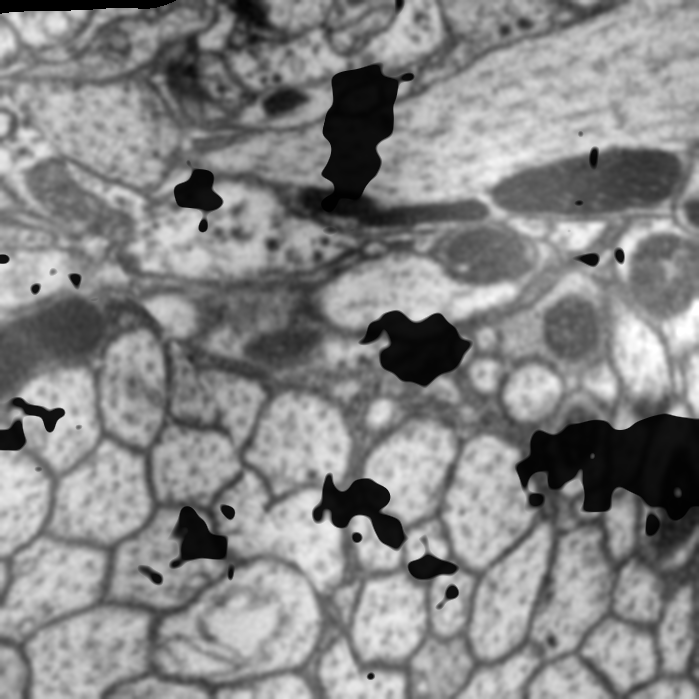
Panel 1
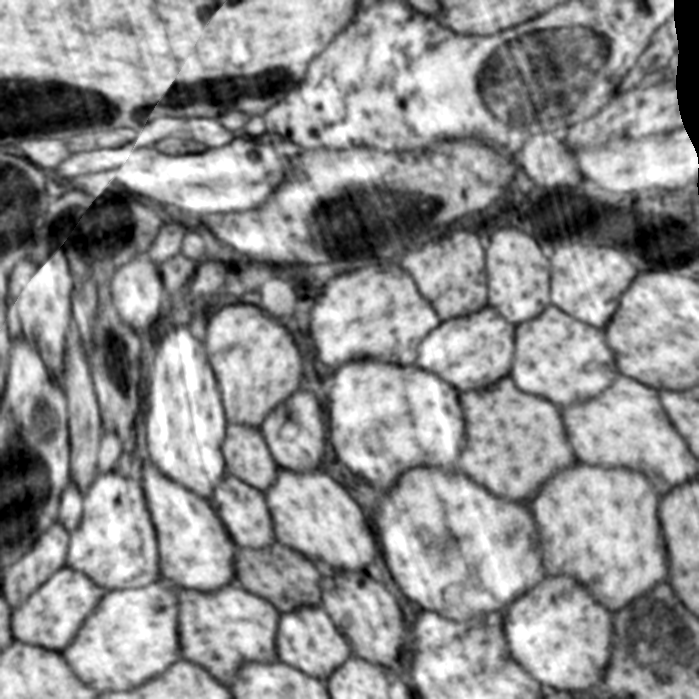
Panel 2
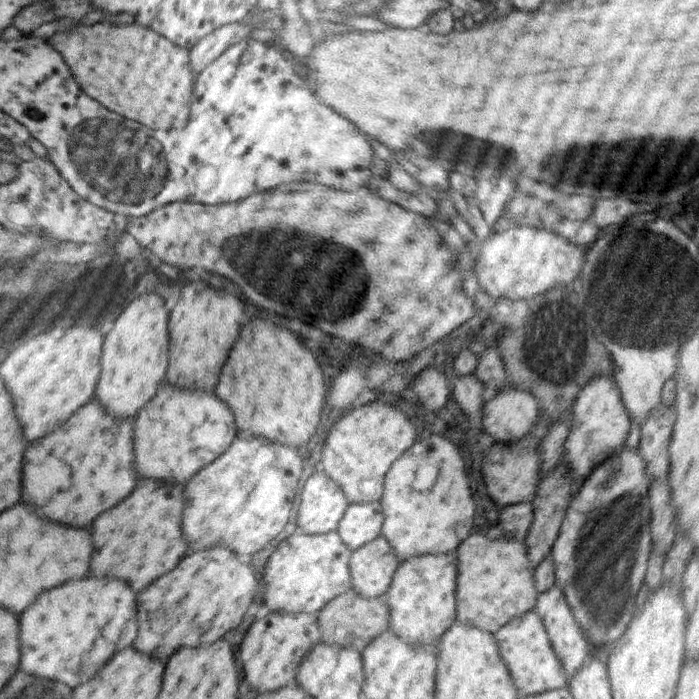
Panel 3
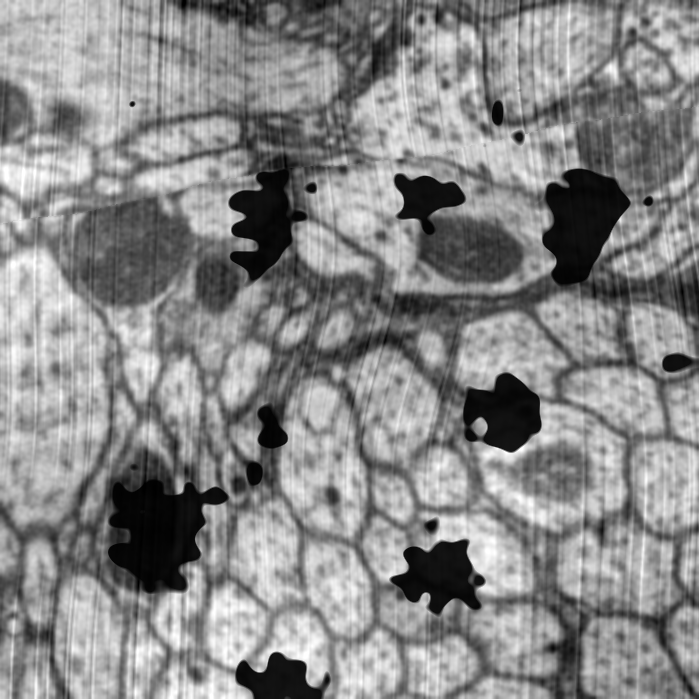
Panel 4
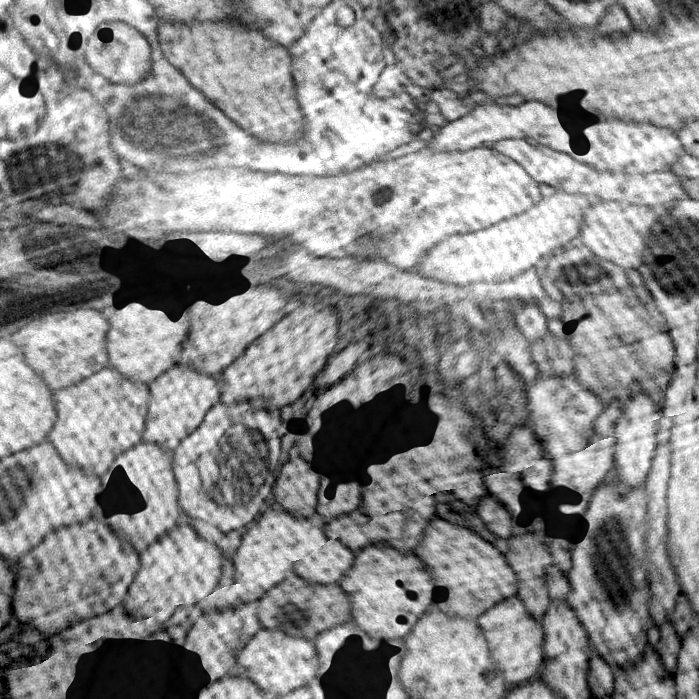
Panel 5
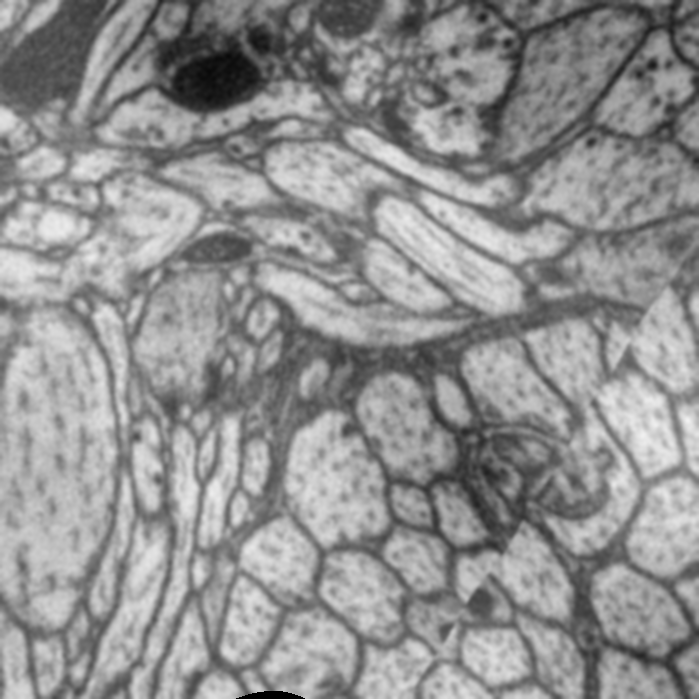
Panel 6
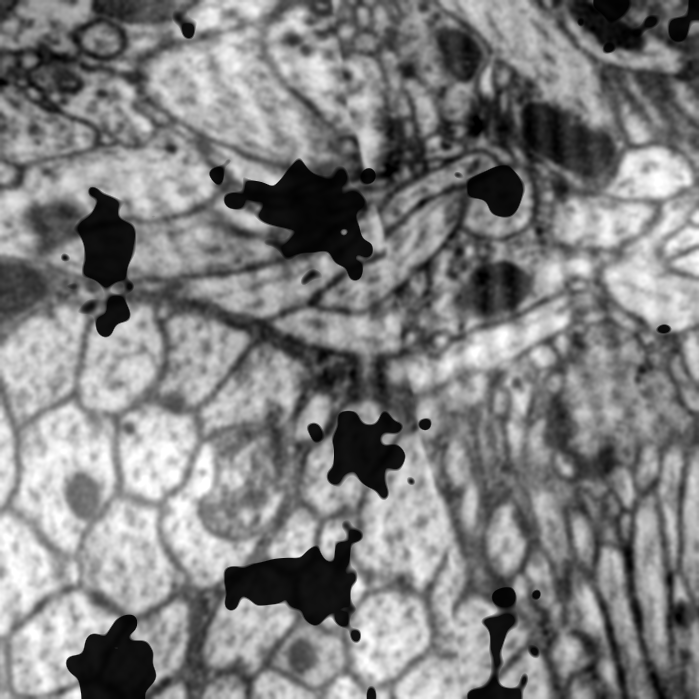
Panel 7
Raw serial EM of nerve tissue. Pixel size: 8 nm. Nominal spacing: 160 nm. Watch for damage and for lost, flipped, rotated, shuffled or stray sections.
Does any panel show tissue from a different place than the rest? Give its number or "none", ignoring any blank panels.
none

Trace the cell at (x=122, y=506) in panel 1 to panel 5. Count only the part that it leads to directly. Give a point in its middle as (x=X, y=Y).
(x=100, y=417)

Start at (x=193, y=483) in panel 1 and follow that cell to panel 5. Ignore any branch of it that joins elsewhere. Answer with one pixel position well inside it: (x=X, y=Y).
(x=179, y=399)

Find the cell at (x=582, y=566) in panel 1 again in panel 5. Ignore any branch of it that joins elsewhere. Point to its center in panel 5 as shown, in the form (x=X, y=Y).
(x=468, y=569)

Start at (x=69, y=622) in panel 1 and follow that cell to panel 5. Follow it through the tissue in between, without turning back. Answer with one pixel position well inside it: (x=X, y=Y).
(x=81, y=573)

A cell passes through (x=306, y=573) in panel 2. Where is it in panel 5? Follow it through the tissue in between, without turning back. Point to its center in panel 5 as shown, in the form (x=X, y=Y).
(x=301, y=606)

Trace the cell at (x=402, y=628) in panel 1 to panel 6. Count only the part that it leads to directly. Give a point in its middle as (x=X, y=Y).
(x=517, y=556)

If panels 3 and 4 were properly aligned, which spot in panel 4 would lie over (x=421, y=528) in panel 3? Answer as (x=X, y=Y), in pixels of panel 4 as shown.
(x=316, y=478)

